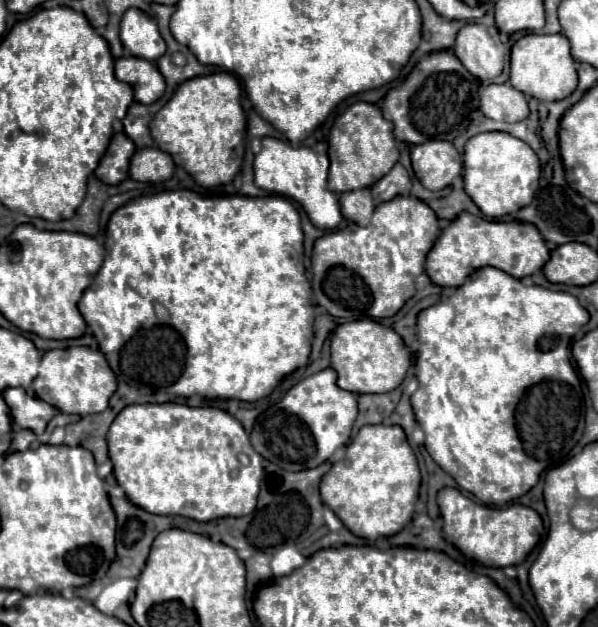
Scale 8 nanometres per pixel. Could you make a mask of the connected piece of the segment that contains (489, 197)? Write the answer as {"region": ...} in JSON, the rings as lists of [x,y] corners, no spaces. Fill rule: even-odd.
{"region":[[[479,133],[465,143],[465,191],[487,217],[501,217],[529,205],[539,187],[541,163],[535,151],[509,133]]]}

